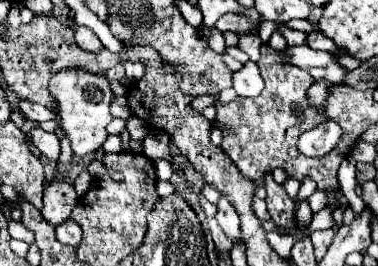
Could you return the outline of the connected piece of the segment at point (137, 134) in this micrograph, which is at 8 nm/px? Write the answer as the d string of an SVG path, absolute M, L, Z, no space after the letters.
M129 117L127 131L129 131L129 135L131 135L131 141L137 141L137 143L141 143L141 141L147 137L147 133L149 133L147 125L145 125L143 121L139 121L137 117Z

